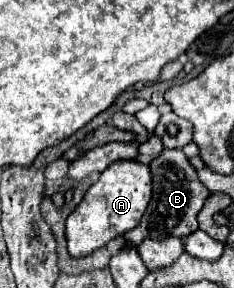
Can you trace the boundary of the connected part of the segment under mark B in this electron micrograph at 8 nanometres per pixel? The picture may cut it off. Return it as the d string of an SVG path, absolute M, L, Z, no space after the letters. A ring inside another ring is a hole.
M162 150L160 156L156 156L150 162L152 178L154 178L154 196L150 200L150 208L146 210L146 216L142 218L142 224L124 236L124 244L138 246L144 240L164 240L170 236L182 238L198 230L198 212L204 206L204 200L210 196L208 188L198 180L196 168L190 166L188 158L182 150Z

